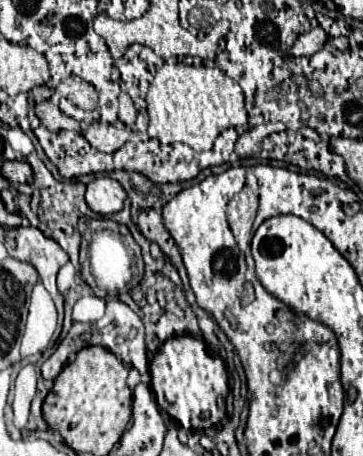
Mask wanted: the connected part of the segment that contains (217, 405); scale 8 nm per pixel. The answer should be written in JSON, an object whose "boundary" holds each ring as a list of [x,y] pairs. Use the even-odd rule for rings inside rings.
{"boundary":[[[195,336],[169,338],[153,358],[149,366],[151,390],[161,410],[165,410],[187,432],[207,430],[226,416],[225,400],[229,394],[229,382],[225,364],[215,350]]]}

